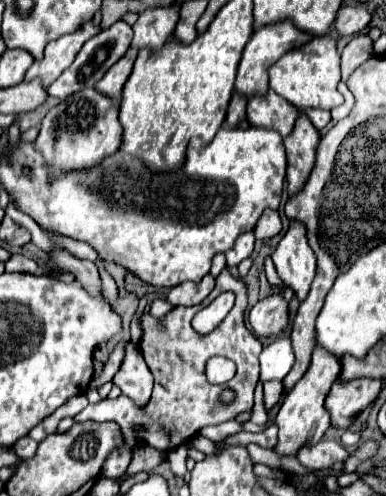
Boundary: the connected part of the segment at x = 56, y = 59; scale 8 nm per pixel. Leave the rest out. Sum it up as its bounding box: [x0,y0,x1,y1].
[25,22,101,90]

